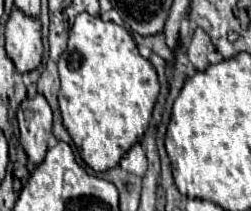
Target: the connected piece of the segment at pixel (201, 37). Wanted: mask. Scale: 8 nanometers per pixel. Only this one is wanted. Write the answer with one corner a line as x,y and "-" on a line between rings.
197,28
191,38
191,44
187,48
187,58
195,66
195,70
205,70
209,66
207,56
211,50
213,50
213,44
211,44
209,36
201,28

